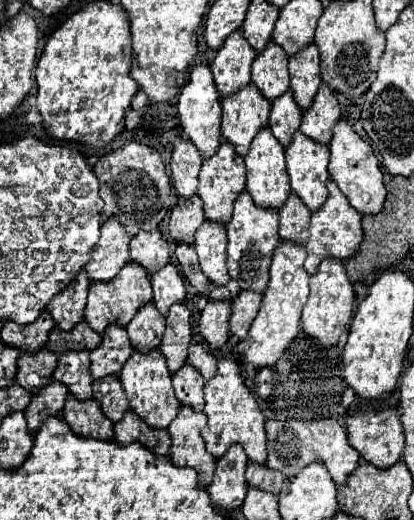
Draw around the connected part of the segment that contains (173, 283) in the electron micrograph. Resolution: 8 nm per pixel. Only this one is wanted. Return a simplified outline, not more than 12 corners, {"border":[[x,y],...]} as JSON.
{"border":[[174,263],[150,275],[154,305],[168,313],[186,287]]}

